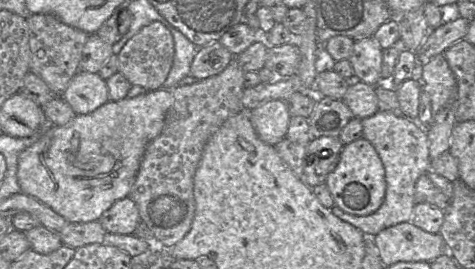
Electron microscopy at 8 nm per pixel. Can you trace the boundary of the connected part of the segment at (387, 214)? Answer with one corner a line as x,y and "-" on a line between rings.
377,111
372,116
361,119
363,138
367,139
378,153
386,179
385,198
382,205
374,213
357,216
344,212
334,206
332,213
341,220
358,228
363,234
376,235
383,229
401,222
411,222
415,202
415,184
418,178
430,169
427,130
416,120
405,116
396,116
389,111

